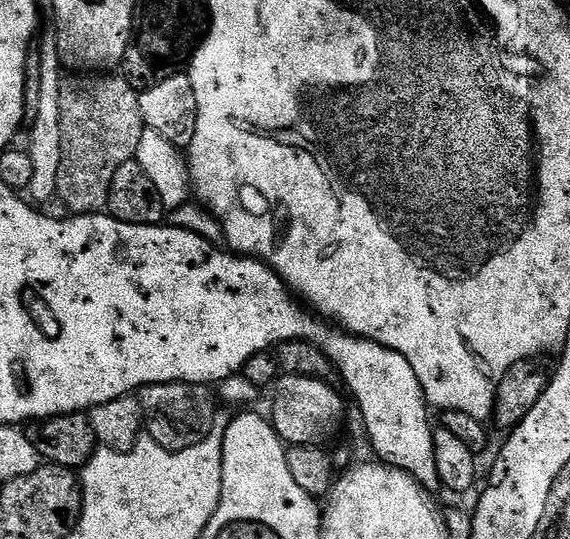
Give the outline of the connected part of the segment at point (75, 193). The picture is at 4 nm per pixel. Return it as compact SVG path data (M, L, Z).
M71 75L62 80L58 200L63 200L75 215L104 212L113 174L117 167L121 167L121 163L135 160L144 128L139 93L128 83L126 76Z

